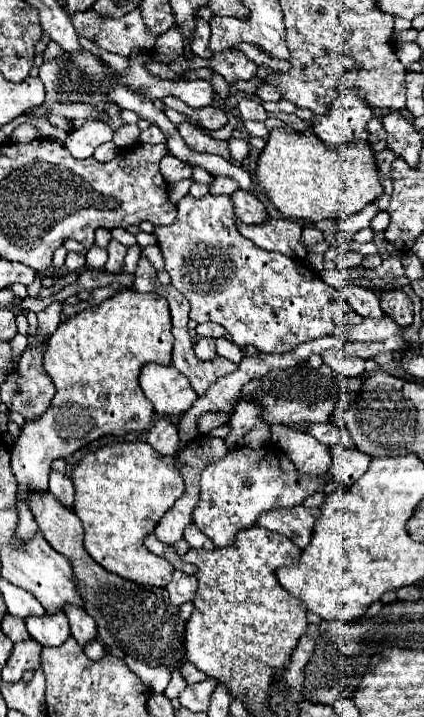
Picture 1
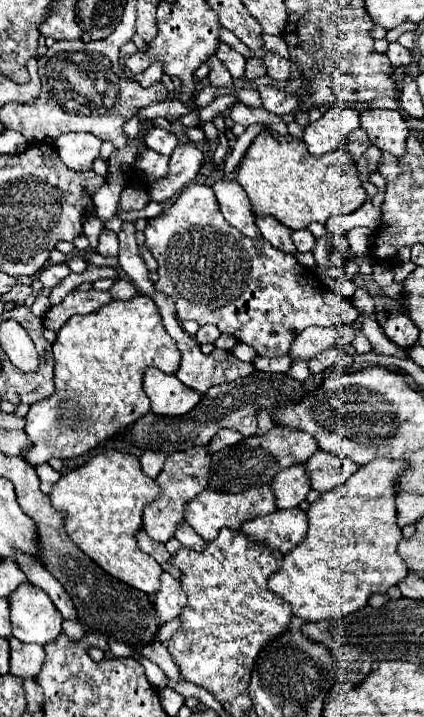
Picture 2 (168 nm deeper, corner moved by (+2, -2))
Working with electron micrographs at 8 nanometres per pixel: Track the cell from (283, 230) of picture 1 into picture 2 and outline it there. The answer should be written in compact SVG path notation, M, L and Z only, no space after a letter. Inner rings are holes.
M221 179L213 183L215 197L219 201L219 209L229 225L237 227L247 237L261 237L255 225L255 217L251 215L251 205L247 193L237 181Z

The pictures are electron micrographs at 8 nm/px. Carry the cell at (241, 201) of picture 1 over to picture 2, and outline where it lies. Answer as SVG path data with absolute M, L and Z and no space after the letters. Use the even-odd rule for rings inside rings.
M257 217L257 227L259 227L261 235L263 235L275 249L279 249L281 253L295 255L295 245L293 245L293 241L291 241L291 229L289 229L289 227L283 227L277 219L271 219L271 217L265 217L265 219L259 219L259 217Z

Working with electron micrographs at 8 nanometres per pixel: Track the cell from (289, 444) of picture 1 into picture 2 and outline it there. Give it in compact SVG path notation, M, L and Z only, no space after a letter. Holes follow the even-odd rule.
M303 465L283 469L271 483L275 493L277 509L293 509L297 507L305 495L311 491L307 483L307 473L303 473Z

